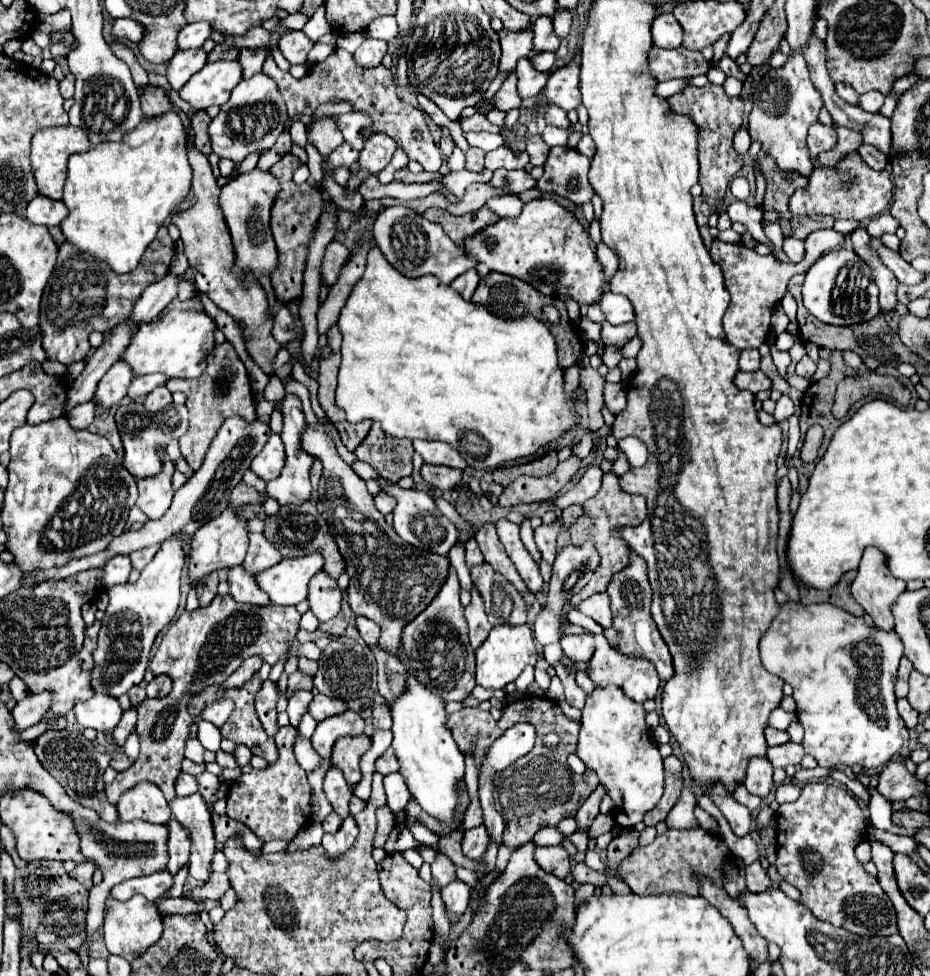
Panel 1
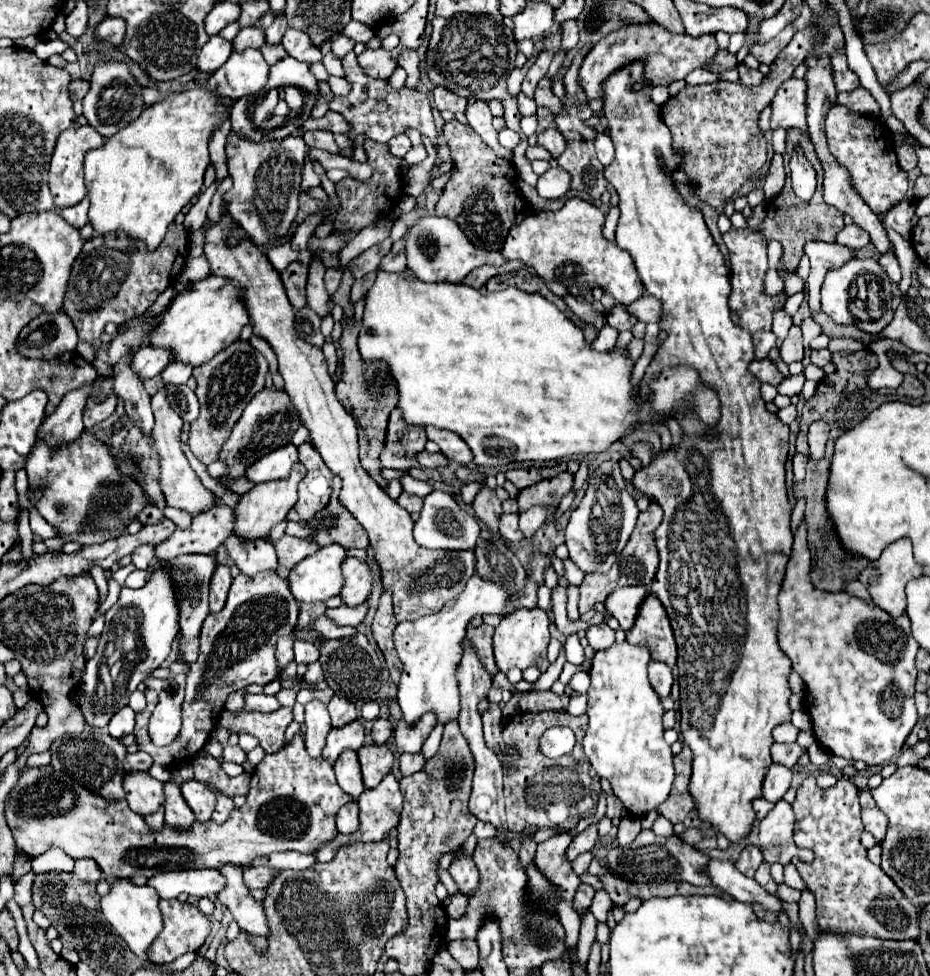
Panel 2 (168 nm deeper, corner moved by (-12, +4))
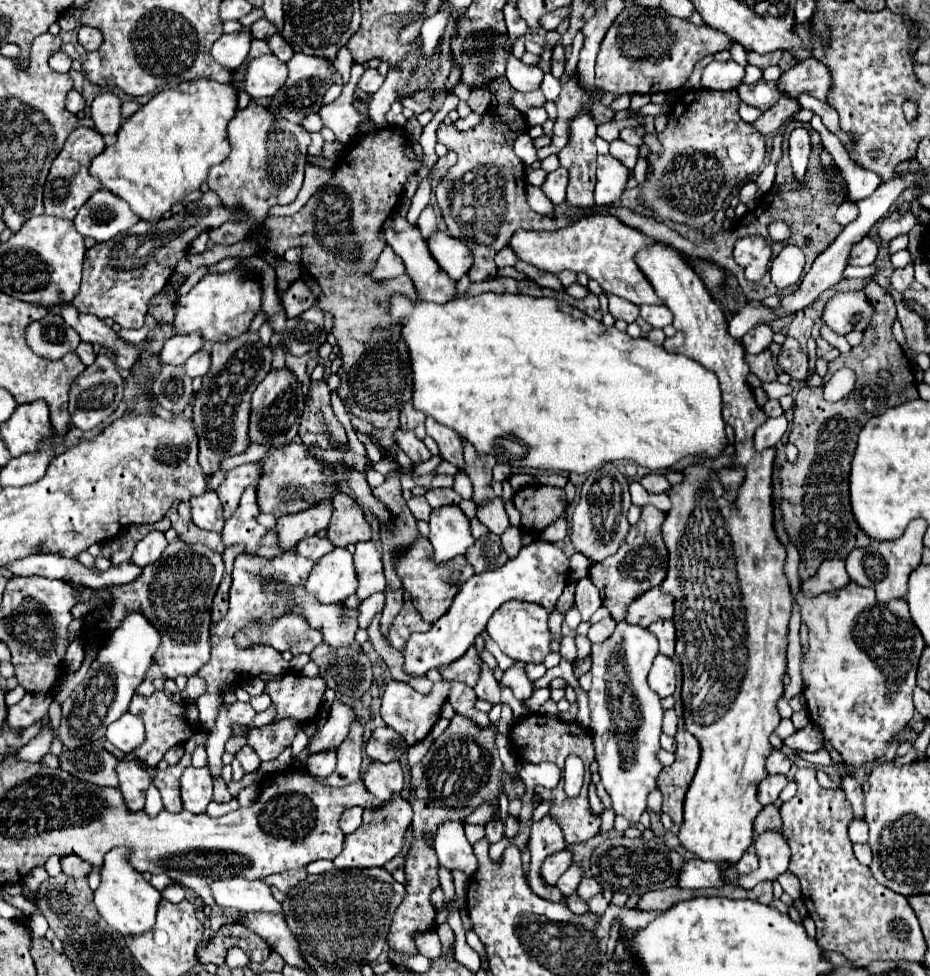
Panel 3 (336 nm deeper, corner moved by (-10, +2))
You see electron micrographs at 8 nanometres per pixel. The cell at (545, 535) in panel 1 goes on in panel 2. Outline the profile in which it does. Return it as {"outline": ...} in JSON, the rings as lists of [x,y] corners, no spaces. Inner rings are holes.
{"outline":[[[566,560],[564,566],[566,566],[566,578],[568,578],[568,582],[572,586],[580,586],[582,580],[584,580],[584,574],[580,572],[580,568],[574,562],[570,562],[570,560]]]}

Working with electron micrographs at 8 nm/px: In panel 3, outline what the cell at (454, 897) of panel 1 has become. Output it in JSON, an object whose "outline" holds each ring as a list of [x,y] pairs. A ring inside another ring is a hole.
{"outline":[[[444,822],[438,826],[434,838],[434,850],[438,854],[440,866],[454,872],[460,870],[466,876],[472,876],[478,868],[478,860],[472,844],[464,836],[462,822]]]}

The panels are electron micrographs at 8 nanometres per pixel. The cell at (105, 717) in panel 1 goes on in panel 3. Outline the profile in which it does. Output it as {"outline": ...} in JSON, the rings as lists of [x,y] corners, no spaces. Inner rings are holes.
{"outline":[[[126,712],[116,722],[112,722],[106,730],[106,738],[120,748],[124,754],[128,754],[132,748],[140,746],[144,740],[144,724],[134,714]]]}

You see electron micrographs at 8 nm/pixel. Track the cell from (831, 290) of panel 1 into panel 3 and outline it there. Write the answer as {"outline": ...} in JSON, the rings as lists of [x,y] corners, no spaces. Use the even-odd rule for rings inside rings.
{"outline":[[[842,290],[828,298],[822,318],[836,334],[846,336],[852,330],[862,332],[872,320],[872,304],[864,298],[864,290]]]}

